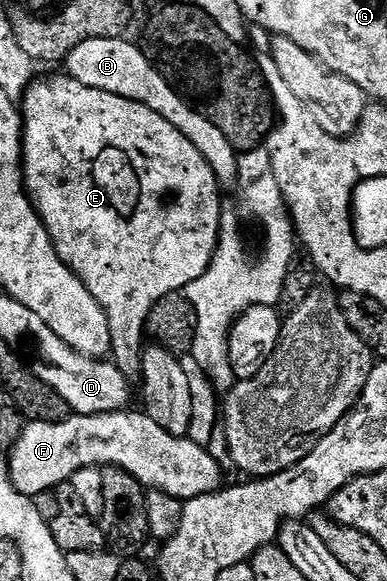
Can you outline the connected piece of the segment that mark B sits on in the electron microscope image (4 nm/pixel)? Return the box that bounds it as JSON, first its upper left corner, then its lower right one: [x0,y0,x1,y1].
[63,37,238,184]

